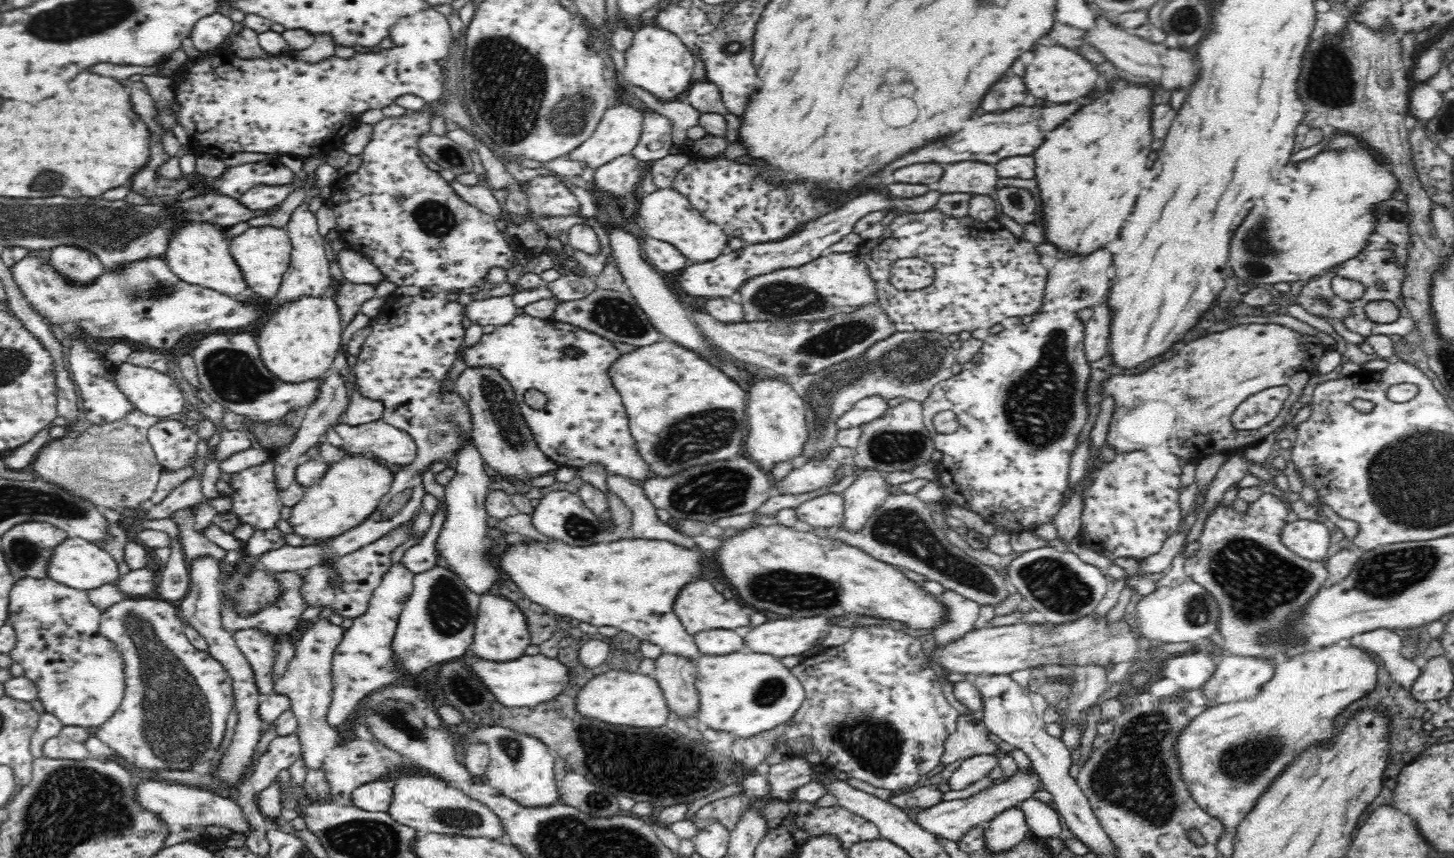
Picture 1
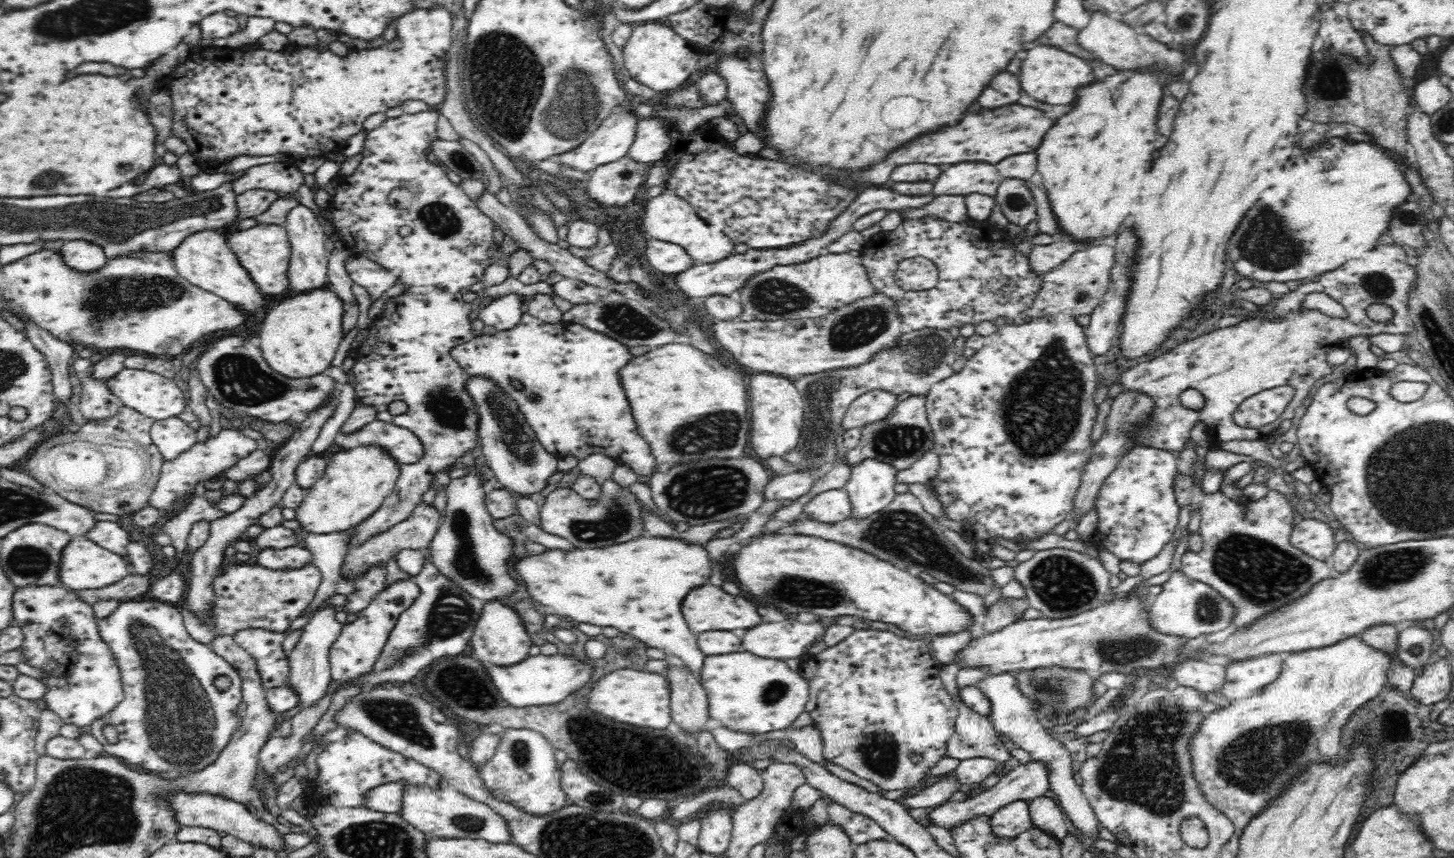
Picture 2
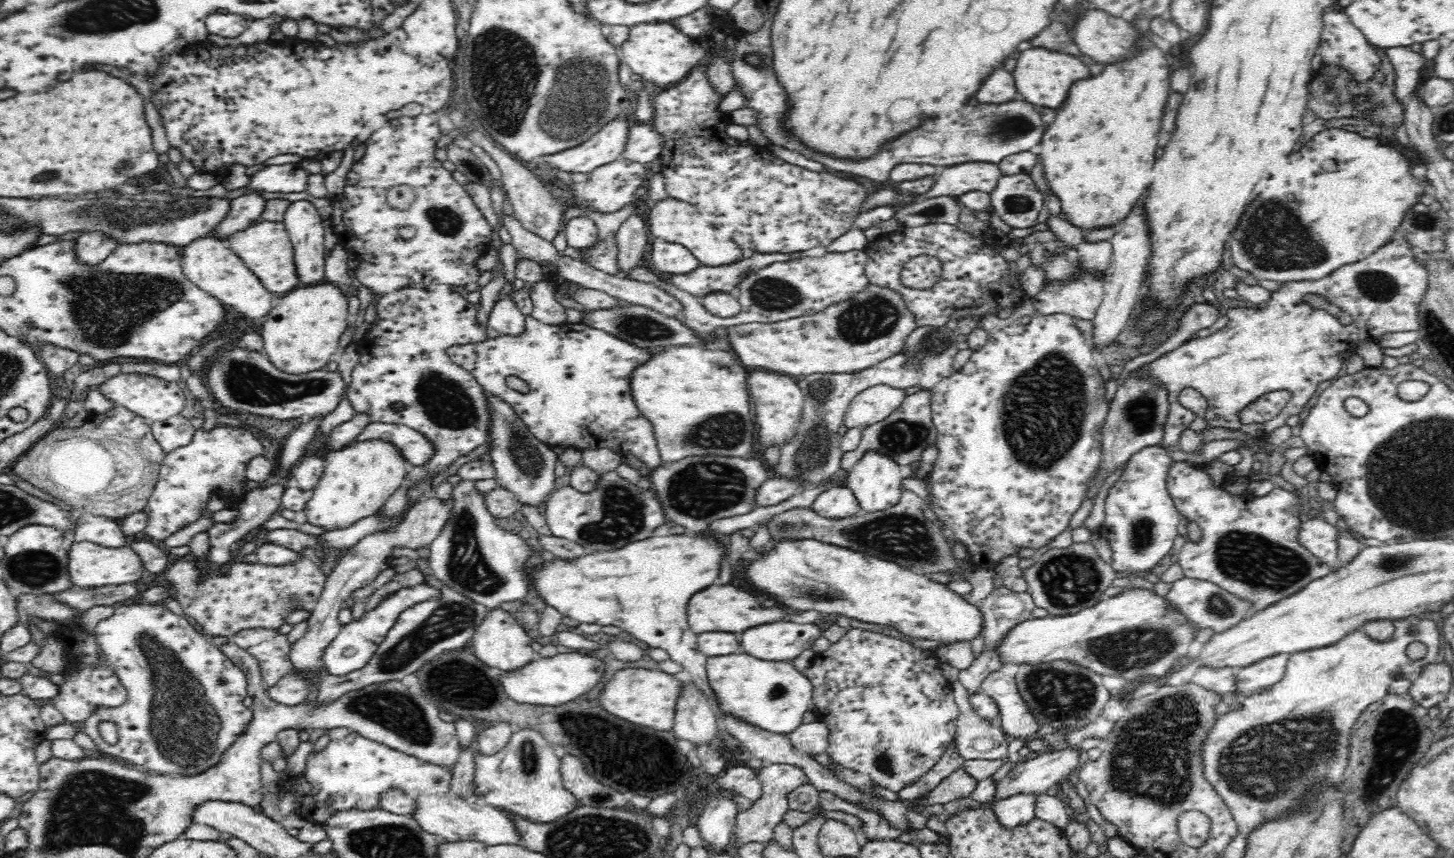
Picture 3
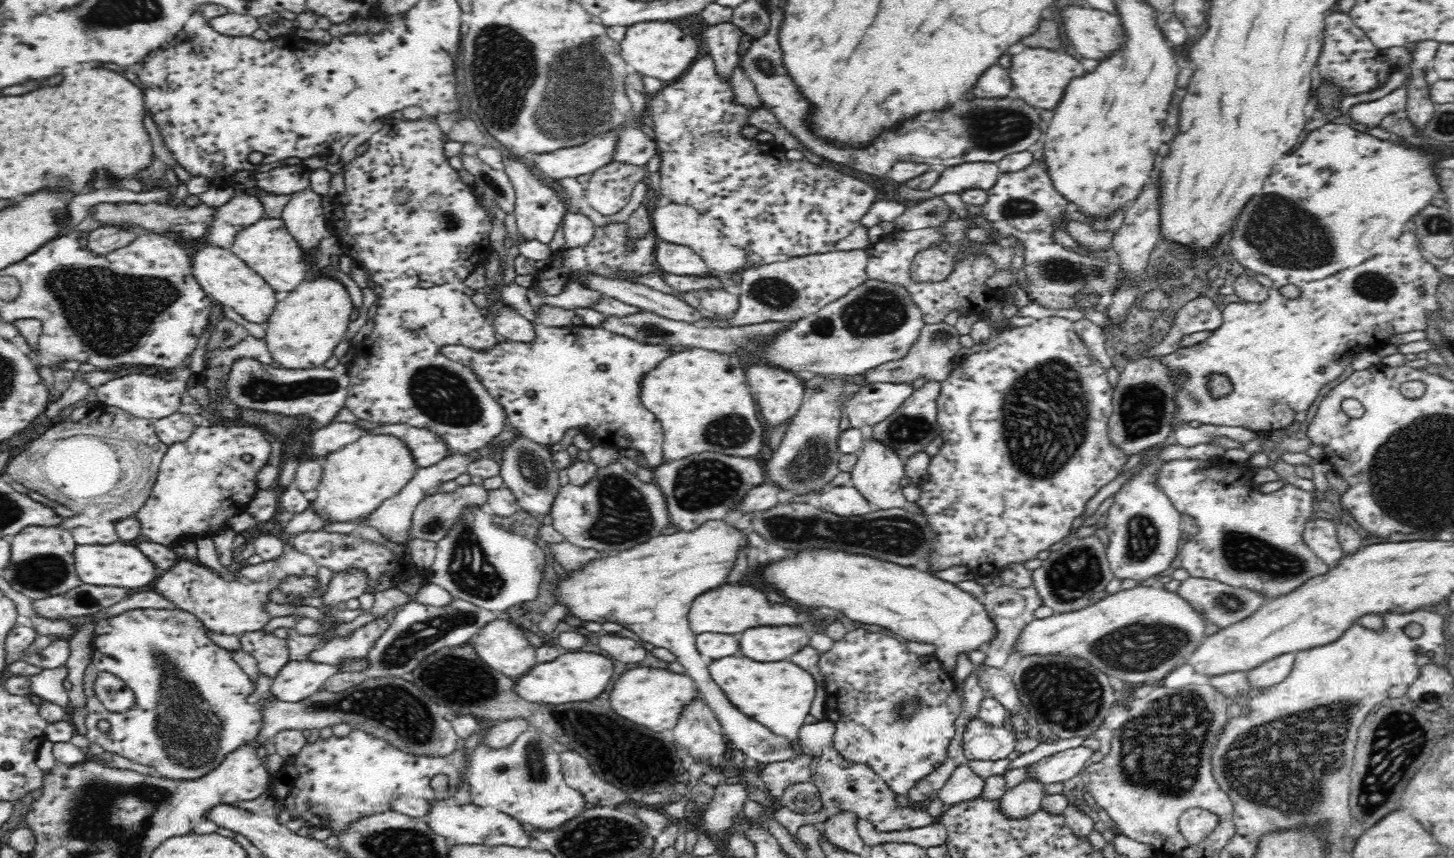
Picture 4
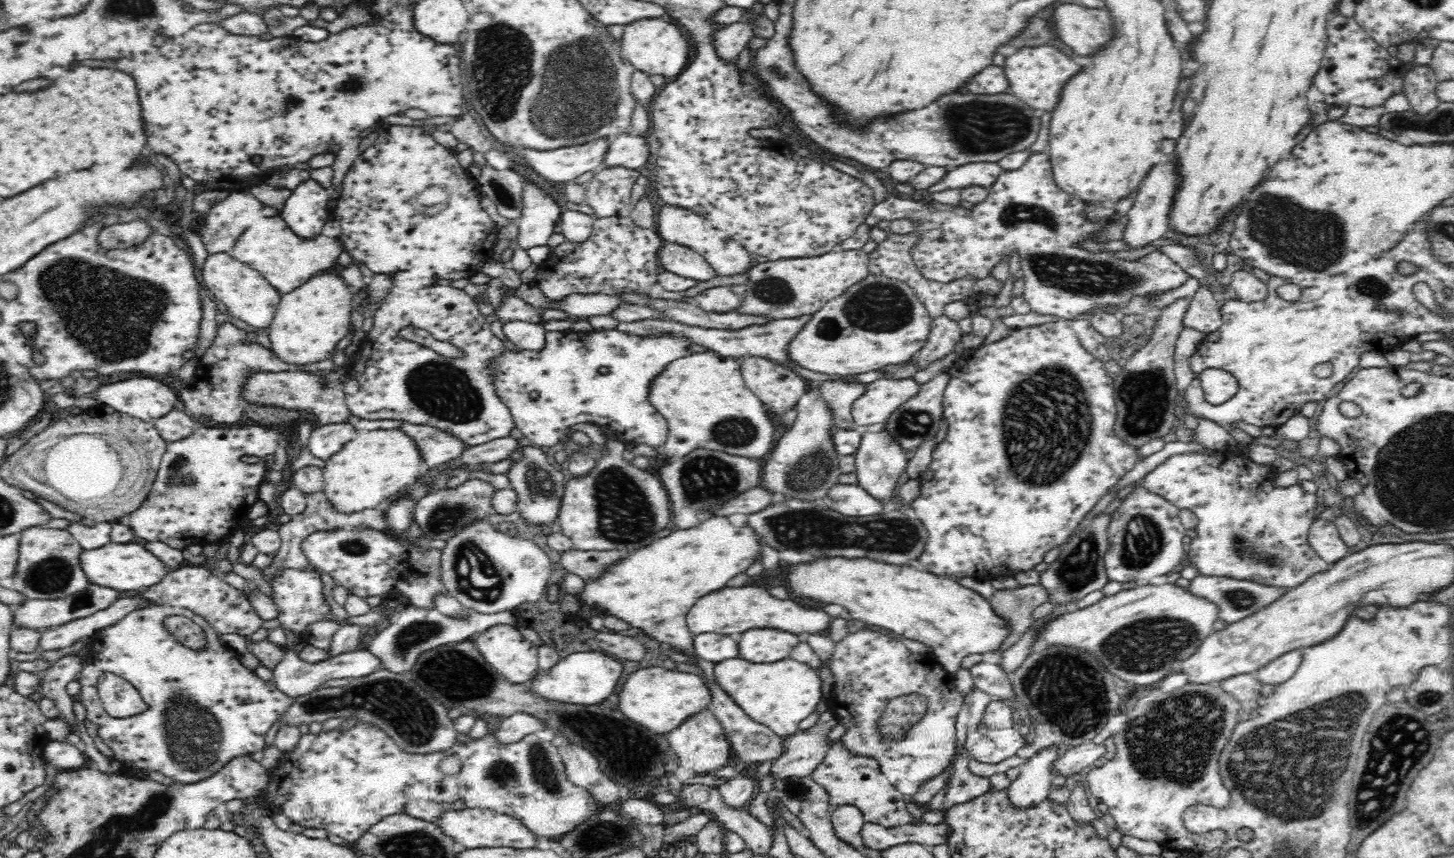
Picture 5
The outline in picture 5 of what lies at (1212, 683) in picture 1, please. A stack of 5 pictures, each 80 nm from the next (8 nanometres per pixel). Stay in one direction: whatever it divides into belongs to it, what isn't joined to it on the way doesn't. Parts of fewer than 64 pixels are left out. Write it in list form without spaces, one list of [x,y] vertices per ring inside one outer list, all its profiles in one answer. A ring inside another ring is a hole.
[[[1294,649],[1275,658],[1256,672],[1262,683],[1279,685],[1290,680],[1302,664],[1302,649]]]

